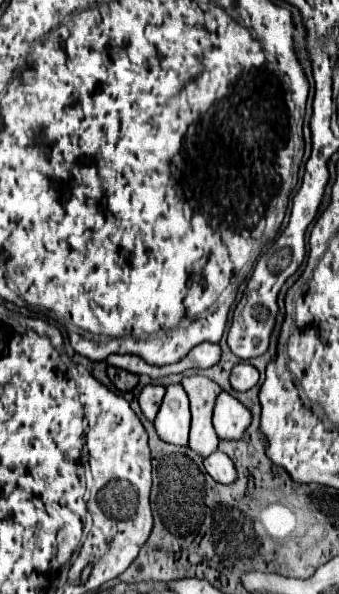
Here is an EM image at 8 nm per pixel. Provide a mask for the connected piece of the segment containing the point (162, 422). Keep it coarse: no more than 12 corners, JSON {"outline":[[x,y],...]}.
{"outline":[[180,383],[166,387],[154,427],[188,445],[190,407]]}

